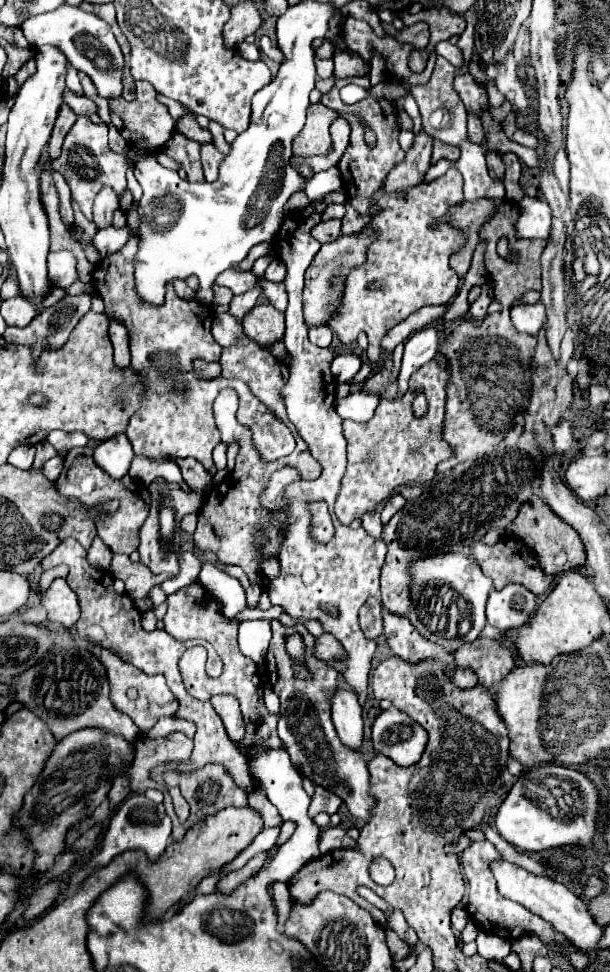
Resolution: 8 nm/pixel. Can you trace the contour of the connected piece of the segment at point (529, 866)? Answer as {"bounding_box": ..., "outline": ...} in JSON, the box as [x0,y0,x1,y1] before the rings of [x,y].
{"bounding_box":[480,823,548,877],"outline":[[[487,823],[486,826],[486,824],[483,824],[480,829],[484,833],[486,839],[495,846],[505,861],[514,863],[533,874],[541,874],[548,877],[543,865],[524,854],[524,852],[517,851],[503,837],[501,837],[492,825]]]}

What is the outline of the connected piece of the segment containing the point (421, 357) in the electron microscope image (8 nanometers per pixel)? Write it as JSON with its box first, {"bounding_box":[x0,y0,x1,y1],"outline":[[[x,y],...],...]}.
{"bounding_box":[397,326,439,396],"outline":[[[425,326],[417,330],[409,342],[405,344],[403,352],[403,362],[401,362],[401,372],[399,372],[399,382],[397,382],[397,396],[403,396],[405,390],[409,388],[409,376],[417,372],[421,366],[425,366],[429,360],[435,358],[439,350],[439,334],[435,326]]]}

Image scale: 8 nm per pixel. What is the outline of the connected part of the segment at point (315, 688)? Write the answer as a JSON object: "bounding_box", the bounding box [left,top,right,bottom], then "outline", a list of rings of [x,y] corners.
{"bounding_box":[267,620,375,820],"outline":[[[277,620],[270,622],[272,639],[267,652],[267,672],[271,680],[273,692],[281,700],[281,714],[279,714],[279,738],[283,740],[283,746],[287,748],[291,762],[295,768],[301,770],[305,778],[309,778],[317,786],[327,786],[329,792],[337,794],[349,808],[349,812],[357,818],[369,820],[369,810],[375,804],[375,800],[369,796],[369,770],[361,756],[361,752],[353,752],[353,748],[345,748],[341,740],[337,740],[337,732],[331,722],[331,710],[327,704],[327,692],[333,692],[337,688],[339,674],[323,660],[317,660],[313,656],[305,658],[305,664],[309,664],[311,680],[297,678],[293,674],[293,662],[289,660],[289,654],[285,652],[285,638],[295,634],[295,626],[287,628],[279,624]]]}

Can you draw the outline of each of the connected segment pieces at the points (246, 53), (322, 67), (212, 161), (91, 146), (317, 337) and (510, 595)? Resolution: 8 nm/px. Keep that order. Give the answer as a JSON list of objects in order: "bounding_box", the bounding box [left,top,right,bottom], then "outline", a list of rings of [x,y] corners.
[{"bounding_box":[238,41,261,61],"outline":[[[243,41],[238,47],[239,54],[245,58],[245,60],[258,61],[261,57],[261,52],[258,47],[253,43],[247,43]]]},{"bounding_box":[315,56,333,78],"outline":[[[315,56],[315,68],[317,68],[317,76],[321,76],[321,78],[333,76],[333,60],[321,60]]]},{"bounding_box":[201,144,223,182],"outline":[[[201,144],[201,164],[203,164],[207,182],[213,182],[217,178],[221,160],[223,160],[223,154],[213,144]]]},{"bounding_box":[51,116,127,220],"outline":[[[77,116],[77,122],[71,126],[69,134],[65,136],[61,156],[51,166],[53,166],[53,170],[63,174],[63,178],[67,180],[67,184],[71,188],[73,198],[77,200],[77,204],[81,206],[81,212],[89,220],[93,218],[93,214],[91,214],[93,200],[95,200],[97,192],[103,186],[111,186],[117,194],[121,194],[127,188],[127,178],[125,178],[127,164],[125,164],[125,158],[109,150],[107,126],[99,124],[99,122],[93,122],[87,116]]]},{"bounding_box":[308,326,333,347],"outline":[[[326,326],[310,328],[308,337],[311,343],[319,347],[329,347],[333,339],[332,330]]]},{"bounding_box":[487,584,537,630],"outline":[[[509,584],[503,590],[493,590],[489,594],[489,600],[487,600],[487,622],[491,626],[495,626],[497,630],[519,628],[519,626],[523,626],[529,620],[529,616],[533,616],[535,604],[537,604],[537,596],[533,592],[529,592],[521,584]]]}]

